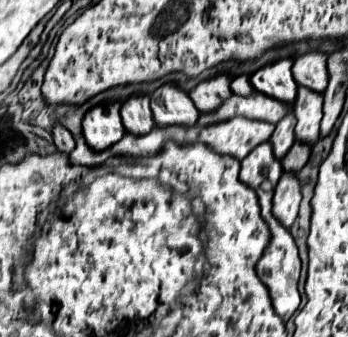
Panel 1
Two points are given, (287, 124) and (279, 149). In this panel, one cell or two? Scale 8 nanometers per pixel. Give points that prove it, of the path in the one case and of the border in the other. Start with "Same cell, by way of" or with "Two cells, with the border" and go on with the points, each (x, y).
Same cell, by way of (277, 146)

